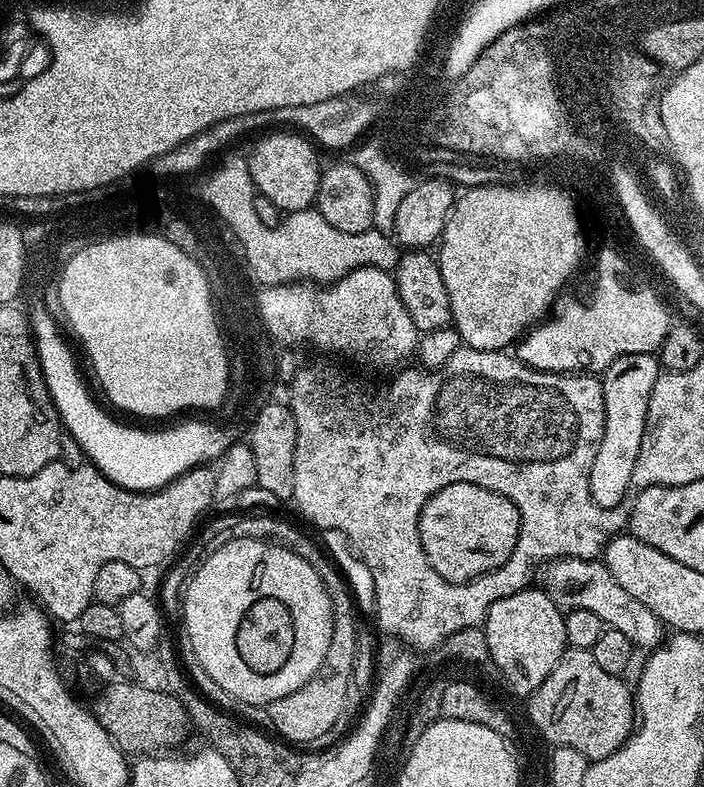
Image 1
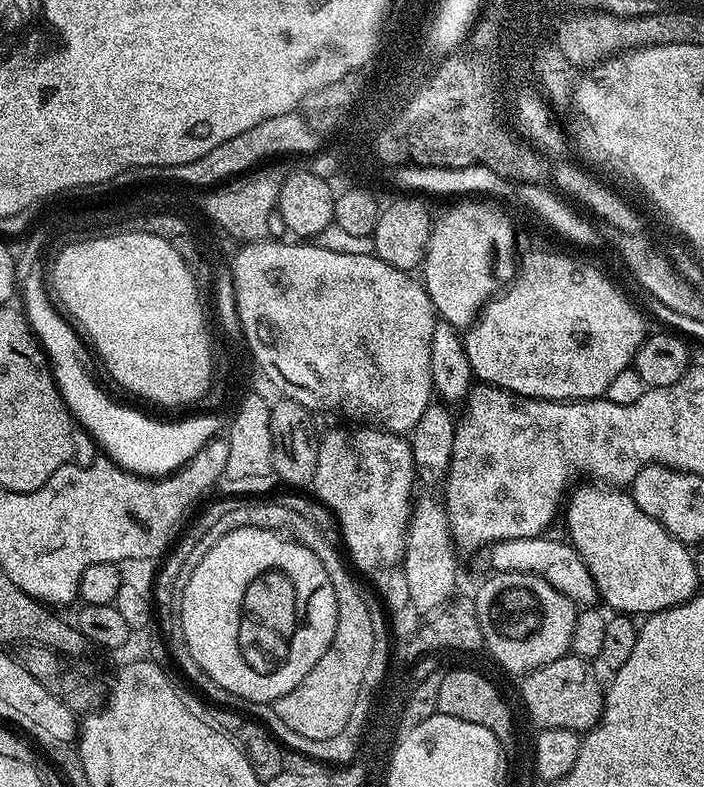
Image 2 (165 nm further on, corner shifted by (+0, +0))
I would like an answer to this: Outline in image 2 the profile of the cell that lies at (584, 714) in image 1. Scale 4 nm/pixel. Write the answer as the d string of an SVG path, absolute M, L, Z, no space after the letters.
M566 655L537 668L536 676L532 676L525 684L524 696L531 708L527 719L533 725L559 725L561 728L581 734L600 723L600 715L604 709L605 689L600 688L596 676L592 673L593 665L581 656Z

